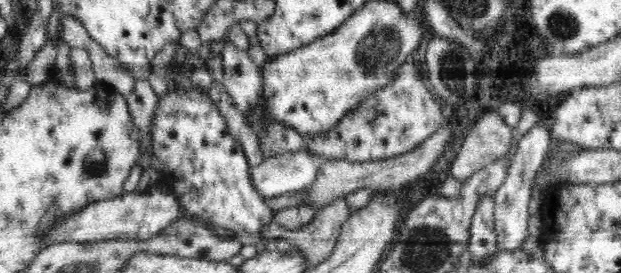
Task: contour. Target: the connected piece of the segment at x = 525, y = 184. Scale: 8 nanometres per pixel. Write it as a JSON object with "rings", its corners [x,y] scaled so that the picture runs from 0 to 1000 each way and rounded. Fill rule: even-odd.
{"rings":[[[862,403],[868,421],[868,447],[839,502],[833,524],[831,560],[823,579],[815,656],[797,700],[795,802],[797,850],[800,853],[800,901],[815,916],[829,916],[841,905],[850,853],[850,802],[855,780],[850,777],[850,744],[857,714],[855,670],[871,604],[884,531],[889,516],[887,480],[873,447],[871,407]]]}

